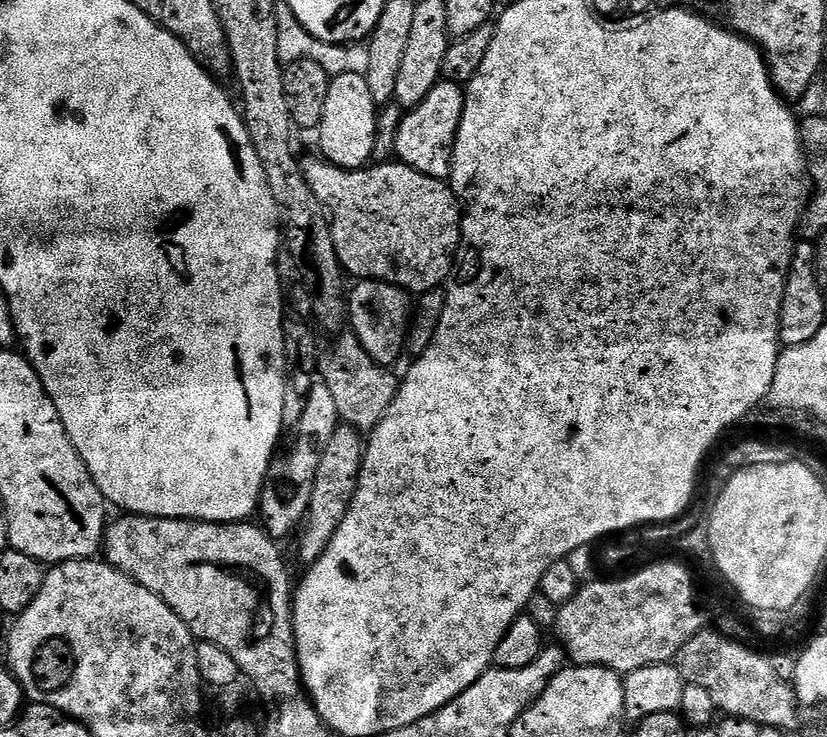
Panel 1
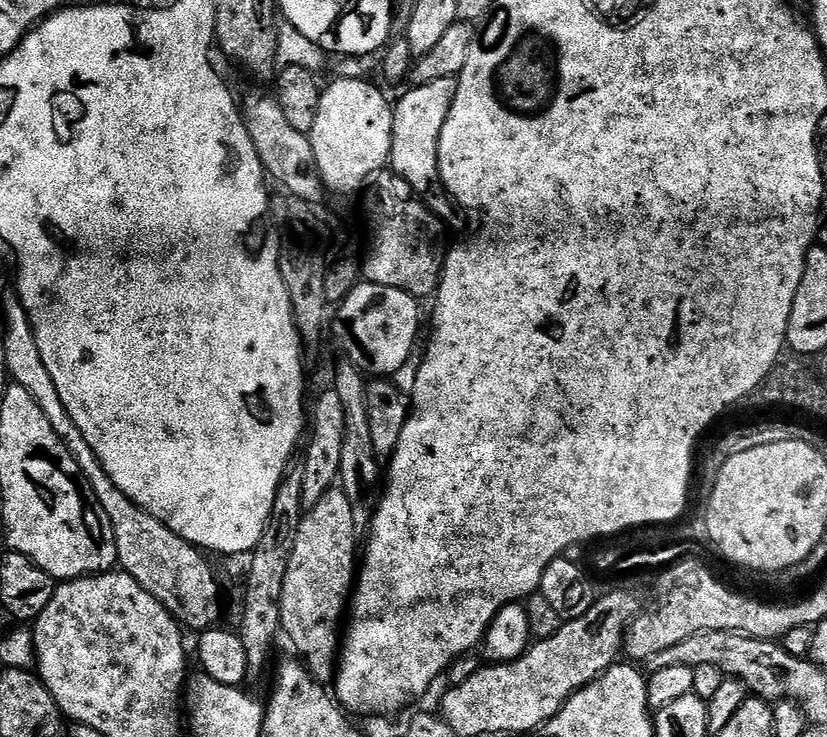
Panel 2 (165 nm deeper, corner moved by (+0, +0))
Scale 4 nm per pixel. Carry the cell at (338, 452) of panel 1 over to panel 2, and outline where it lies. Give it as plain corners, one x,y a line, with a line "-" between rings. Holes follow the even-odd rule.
338,486
332,488
317,505
305,511
299,522
279,594
281,633
286,634
308,672
323,684
331,683
335,677
340,645
338,622
345,615
358,564
356,535
350,500

